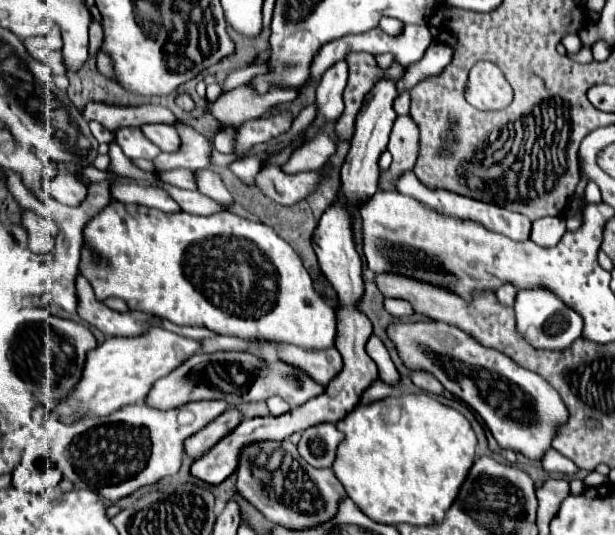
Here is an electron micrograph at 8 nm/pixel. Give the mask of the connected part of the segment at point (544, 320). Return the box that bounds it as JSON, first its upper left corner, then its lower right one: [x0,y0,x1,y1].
[514,288,582,350]

